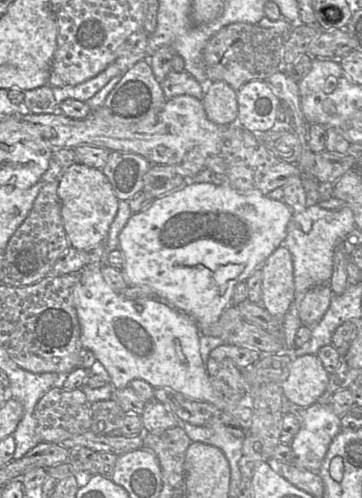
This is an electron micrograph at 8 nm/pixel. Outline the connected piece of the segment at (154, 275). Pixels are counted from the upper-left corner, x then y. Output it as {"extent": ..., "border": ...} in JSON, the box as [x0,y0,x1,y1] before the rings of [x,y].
{"extent":[119,183,292,331],"border":[[[191,183],[182,189],[168,195],[153,199],[145,210],[133,213],[119,235],[119,247],[124,255],[124,266],[122,268],[126,283],[130,286],[148,286],[155,295],[166,299],[175,309],[191,317],[198,325],[200,331],[209,329],[218,321],[222,312],[232,303],[232,295],[235,286],[240,282],[246,282],[251,274],[261,268],[264,261],[275,249],[284,244],[287,226],[292,218],[290,208],[283,200],[272,199],[260,192],[239,192],[228,183]]]}

